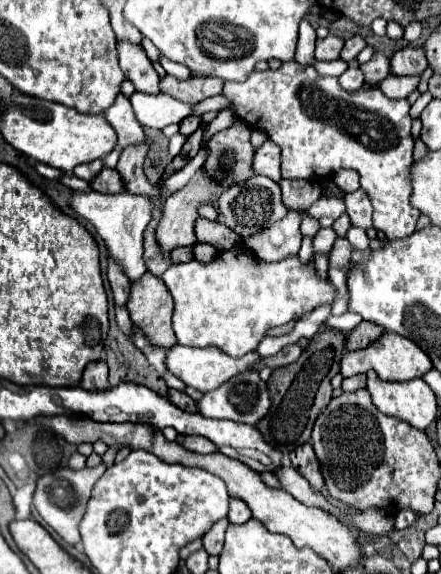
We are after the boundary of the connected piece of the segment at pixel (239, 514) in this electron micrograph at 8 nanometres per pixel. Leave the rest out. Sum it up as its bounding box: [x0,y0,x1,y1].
[227,499,251,523]

